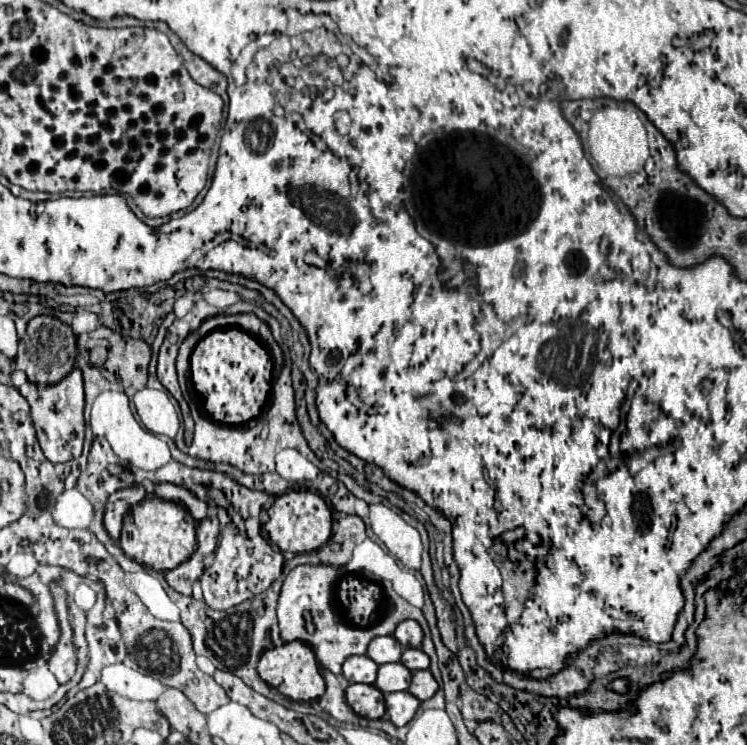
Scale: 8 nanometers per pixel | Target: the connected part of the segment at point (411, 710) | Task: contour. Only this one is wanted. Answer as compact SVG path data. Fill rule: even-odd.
M391 692L385 696L387 716L395 726L405 726L417 712L419 700L411 692Z

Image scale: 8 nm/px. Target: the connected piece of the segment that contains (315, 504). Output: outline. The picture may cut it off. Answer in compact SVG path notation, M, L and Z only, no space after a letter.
M291 490L275 498L273 506L267 510L269 520L265 524L269 540L283 552L303 554L303 552L315 552L319 550L331 536L331 508L327 502L309 490Z

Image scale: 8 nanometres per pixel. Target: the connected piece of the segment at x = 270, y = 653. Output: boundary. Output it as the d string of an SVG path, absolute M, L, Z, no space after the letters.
M293 640L293 642L281 644L273 650L267 650L259 660L257 672L263 682L267 682L271 688L277 688L281 694L285 694L293 700L309 702L309 700L317 700L325 692L325 682L319 672L315 652L309 644L305 644L301 640Z

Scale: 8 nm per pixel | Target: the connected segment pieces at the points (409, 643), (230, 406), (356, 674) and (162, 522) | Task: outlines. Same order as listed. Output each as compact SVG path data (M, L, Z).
M403 620L393 634L403 648L419 648L423 642L423 630L415 620Z
M239 328L209 332L191 354L191 378L195 388L205 396L205 408L213 420L239 426L257 418L271 390L273 360L267 348Z
M349 656L343 664L343 676L355 684L355 682L363 682L363 684L373 684L377 678L377 664L367 656Z
M151 496L145 498L141 504L133 506L133 510L125 516L123 530L121 530L121 548L129 558L137 560L139 564L165 572L177 568L195 552L197 546L195 526L197 522L185 510L185 506Z

